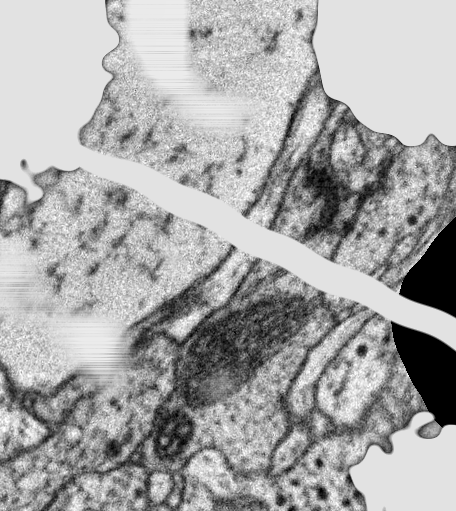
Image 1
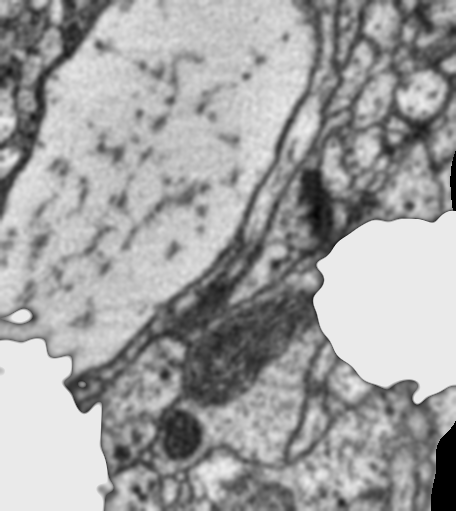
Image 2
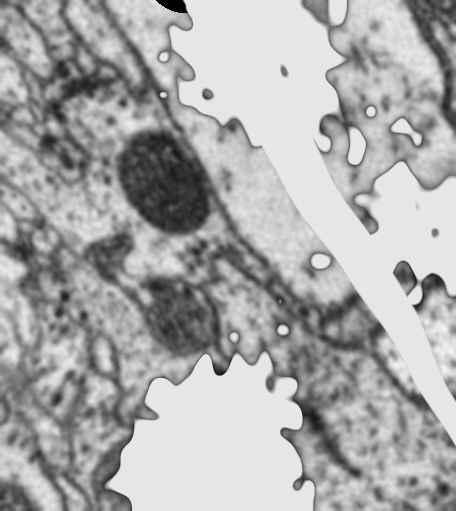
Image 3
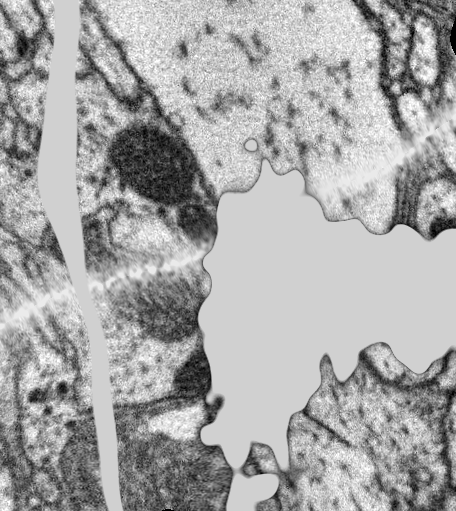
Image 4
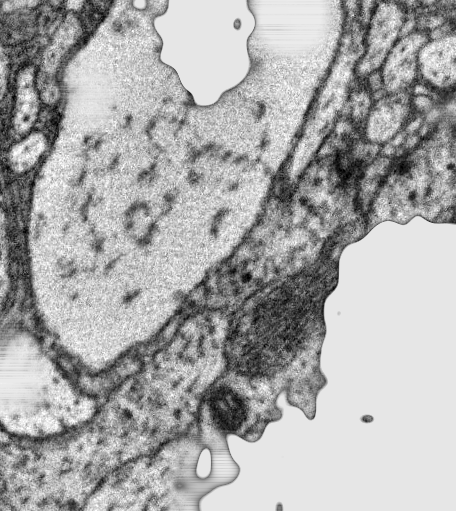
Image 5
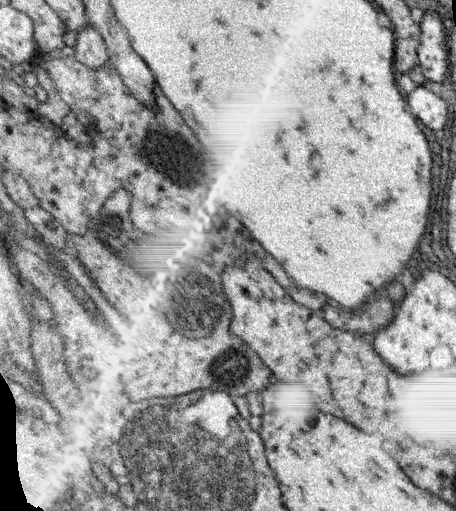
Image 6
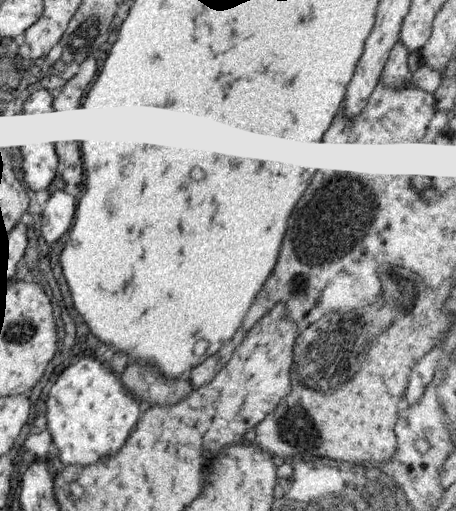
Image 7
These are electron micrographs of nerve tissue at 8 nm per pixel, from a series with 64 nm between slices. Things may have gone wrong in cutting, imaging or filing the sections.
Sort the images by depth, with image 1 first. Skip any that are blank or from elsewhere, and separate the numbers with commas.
1, 2, 5, 6, 4, 7, 3

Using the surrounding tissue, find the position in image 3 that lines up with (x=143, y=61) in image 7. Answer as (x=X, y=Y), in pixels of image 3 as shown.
(x=383, y=27)

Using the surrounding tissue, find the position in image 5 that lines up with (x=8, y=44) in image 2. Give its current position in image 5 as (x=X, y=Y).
(x=29, y=31)

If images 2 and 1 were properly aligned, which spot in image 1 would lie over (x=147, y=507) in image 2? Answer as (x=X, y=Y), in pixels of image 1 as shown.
(x=137, y=503)

